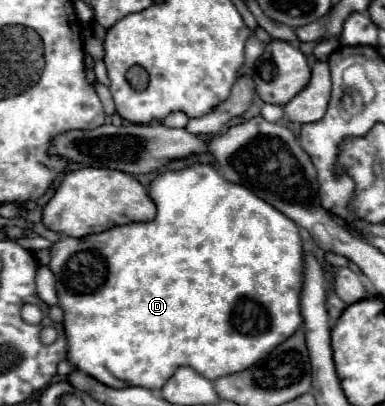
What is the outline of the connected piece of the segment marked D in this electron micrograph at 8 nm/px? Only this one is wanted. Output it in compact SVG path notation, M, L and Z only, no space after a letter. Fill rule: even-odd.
M192 164L182 170L166 170L164 174L158 174L148 186L148 196L156 204L154 220L114 226L106 232L88 234L84 238L62 238L52 246L52 260L48 266L56 274L58 298L60 306L64 308L68 358L78 370L90 374L92 378L112 388L142 386L150 390L160 390L164 386L164 380L168 380L168 376L172 376L172 372L176 372L176 368L180 366L190 366L204 378L216 380L220 376L228 376L232 372L240 372L252 366L256 360L264 358L268 352L272 352L272 348L276 348L276 344L282 344L288 336L292 336L292 332L302 326L300 292L304 284L304 244L298 226L286 216L282 216L276 208L262 202L256 194L252 194L252 198L242 198L240 194L252 192L242 184L228 182L224 176L220 176L214 164ZM256 284L264 284L262 294L256 294Z

